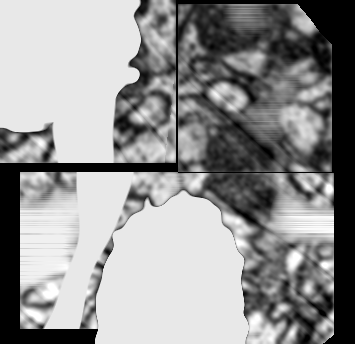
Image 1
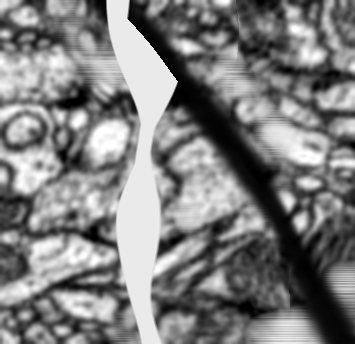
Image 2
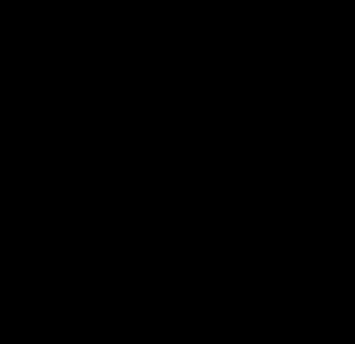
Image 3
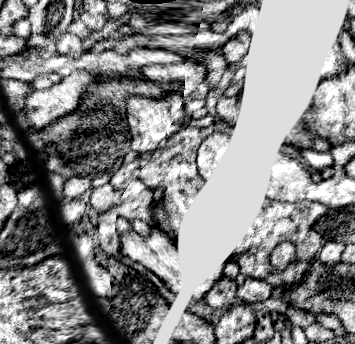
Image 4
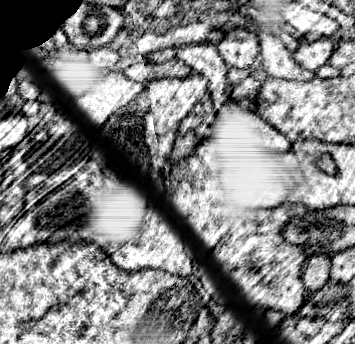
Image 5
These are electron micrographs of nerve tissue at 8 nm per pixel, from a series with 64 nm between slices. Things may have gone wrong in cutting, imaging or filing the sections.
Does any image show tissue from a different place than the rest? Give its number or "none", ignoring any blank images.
none

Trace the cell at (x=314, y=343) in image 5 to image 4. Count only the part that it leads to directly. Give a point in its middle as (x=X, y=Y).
(x=316, y=332)

